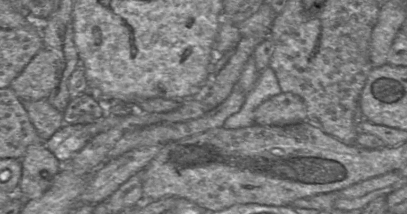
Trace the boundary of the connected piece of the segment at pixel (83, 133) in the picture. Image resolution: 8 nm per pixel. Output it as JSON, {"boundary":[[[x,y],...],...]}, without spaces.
{"boundary":[[[63,124],[44,145],[58,161],[67,164],[92,137],[86,124]]]}

